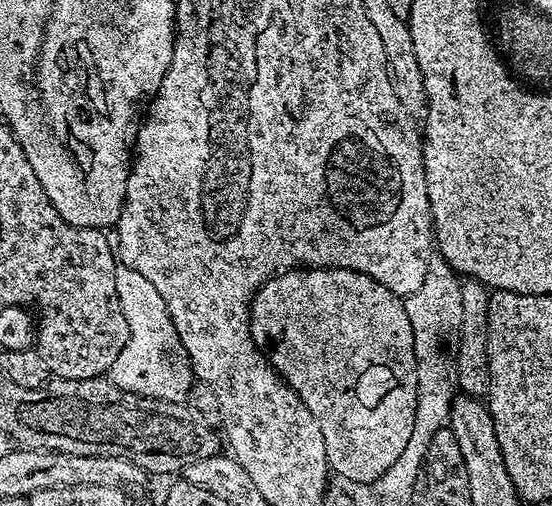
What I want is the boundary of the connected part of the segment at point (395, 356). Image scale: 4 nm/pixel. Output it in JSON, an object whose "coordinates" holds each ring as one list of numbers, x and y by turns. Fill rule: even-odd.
{"coordinates":[[315,267,312,269,290,269,268,279,249,305,249,328,255,345,269,361,269,366,284,379,290,388,311,409,311,417,319,421,323,433,323,445,327,449,327,461,334,476,342,475,355,485,368,485,387,473,395,464,410,440,412,426,415,425,417,399,417,358,415,357,415,337,411,333,411,321,407,321,407,309,402,296,391,293,379,281,346,267]]}

